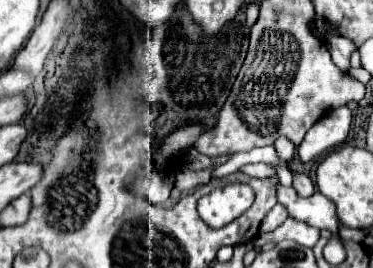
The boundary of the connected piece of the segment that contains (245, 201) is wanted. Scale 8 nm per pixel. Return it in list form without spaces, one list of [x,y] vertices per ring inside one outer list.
[[[229,184],[201,198],[199,216],[213,228],[221,228],[241,216],[253,204],[253,190],[243,184]]]

